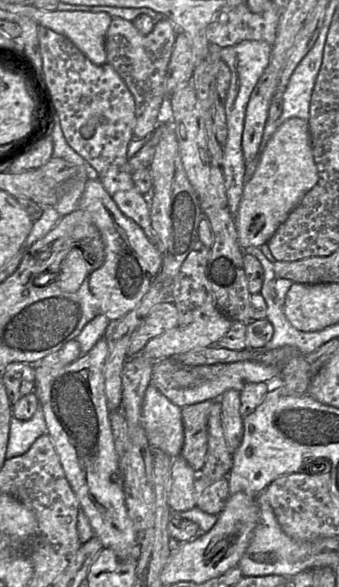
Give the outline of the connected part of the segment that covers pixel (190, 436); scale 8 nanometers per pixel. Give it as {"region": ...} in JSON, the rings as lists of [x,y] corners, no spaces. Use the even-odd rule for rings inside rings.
{"region":[[[214,400],[185,406],[181,408],[184,426],[184,443],[182,456],[194,471],[200,471],[207,453],[207,423]]]}

